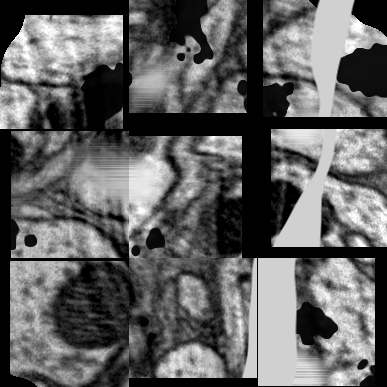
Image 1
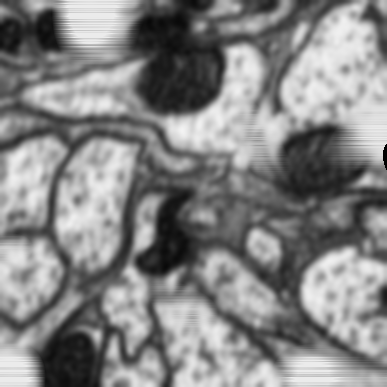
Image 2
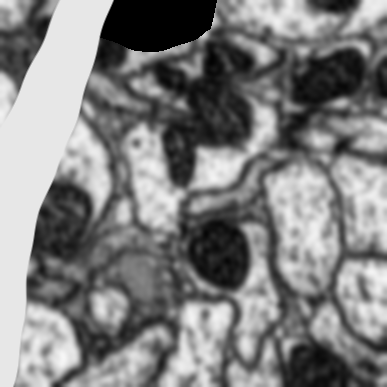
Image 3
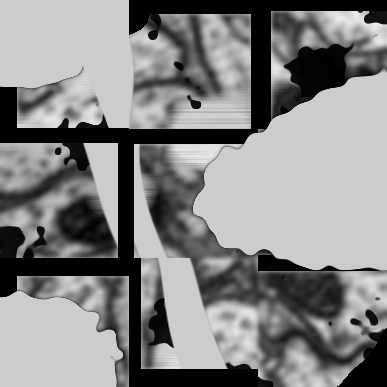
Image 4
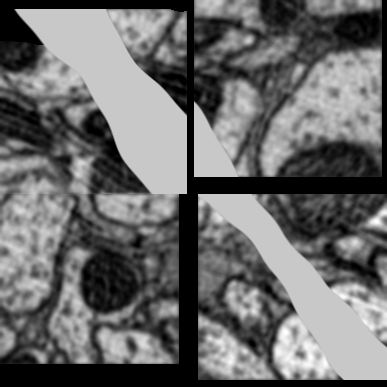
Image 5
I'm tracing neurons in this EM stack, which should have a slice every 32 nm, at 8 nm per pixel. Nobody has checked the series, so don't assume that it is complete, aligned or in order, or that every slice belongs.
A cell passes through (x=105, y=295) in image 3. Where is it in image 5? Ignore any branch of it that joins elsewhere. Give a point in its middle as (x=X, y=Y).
(x=244, y=302)

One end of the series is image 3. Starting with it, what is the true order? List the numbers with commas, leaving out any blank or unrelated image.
3, 5, 1, 2, 4

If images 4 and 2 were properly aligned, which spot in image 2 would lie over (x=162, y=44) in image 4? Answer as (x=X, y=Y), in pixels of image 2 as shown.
(x=33, y=148)

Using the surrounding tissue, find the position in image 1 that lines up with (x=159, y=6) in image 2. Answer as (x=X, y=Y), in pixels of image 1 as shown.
(x=75, y=93)

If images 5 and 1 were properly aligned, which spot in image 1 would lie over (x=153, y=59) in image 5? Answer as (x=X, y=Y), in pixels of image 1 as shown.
(x=62, y=90)

